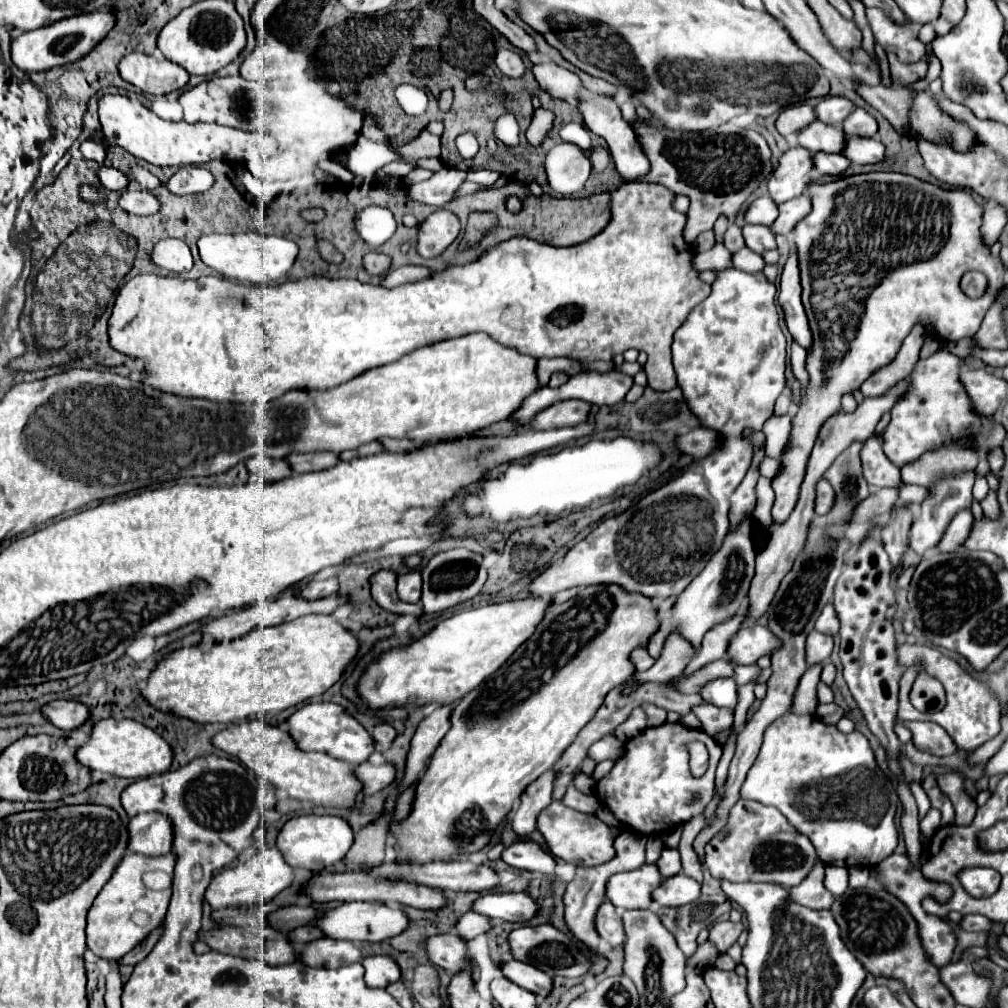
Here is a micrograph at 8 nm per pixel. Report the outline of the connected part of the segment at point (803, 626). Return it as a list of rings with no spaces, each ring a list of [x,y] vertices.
[[[853,441],[837,459],[835,463],[827,469],[827,473],[823,475],[823,479],[827,479],[835,491],[835,503],[831,507],[831,513],[821,515],[821,517],[813,517],[811,525],[809,525],[809,533],[807,533],[807,541],[805,547],[801,549],[797,561],[799,563],[799,571],[793,573],[795,579],[791,579],[791,573],[781,581],[779,591],[775,593],[771,605],[769,605],[769,621],[767,627],[771,629],[771,633],[781,641],[781,645],[777,649],[773,649],[771,653],[771,669],[773,675],[767,681],[767,697],[763,699],[761,707],[749,717],[745,729],[739,733],[737,737],[737,747],[735,747],[735,755],[729,767],[729,775],[723,787],[723,797],[721,803],[715,809],[715,817],[713,821],[703,827],[699,831],[699,835],[693,841],[693,849],[699,857],[699,863],[705,865],[705,845],[725,827],[727,817],[731,807],[735,805],[735,801],[739,799],[739,789],[743,785],[743,779],[747,775],[747,771],[751,769],[759,747],[763,743],[763,731],[767,729],[767,725],[771,725],[777,717],[781,717],[783,713],[789,711],[791,699],[793,699],[793,691],[799,683],[799,677],[805,673],[807,665],[803,661],[803,649],[805,649],[805,639],[807,635],[813,631],[817,617],[821,615],[821,609],[833,599],[833,587],[837,583],[837,577],[841,575],[843,563],[845,563],[845,555],[851,549],[851,541],[847,535],[847,529],[851,525],[851,513],[853,509],[869,495],[869,485],[863,477],[863,469],[861,469],[861,449],[863,449],[863,441]]]

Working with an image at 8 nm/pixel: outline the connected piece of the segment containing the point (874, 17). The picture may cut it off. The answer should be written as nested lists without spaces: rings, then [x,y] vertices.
[[[865,9],[865,15],[873,31],[875,43],[879,43],[885,51],[895,53],[897,59],[903,63],[915,63],[923,59],[925,45],[917,39],[917,31],[911,23],[891,23],[891,19],[887,19],[881,9]]]

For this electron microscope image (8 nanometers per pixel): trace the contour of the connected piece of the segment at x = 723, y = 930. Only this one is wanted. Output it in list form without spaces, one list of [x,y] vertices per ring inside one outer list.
[[[723,921],[723,923],[715,923],[709,929],[709,939],[717,945],[719,953],[725,953],[739,937],[739,933],[745,929],[743,923],[731,923],[731,921]]]

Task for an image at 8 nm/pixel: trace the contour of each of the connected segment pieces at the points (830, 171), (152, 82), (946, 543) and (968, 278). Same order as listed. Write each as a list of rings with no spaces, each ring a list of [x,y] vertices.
[[[823,151],[813,153],[811,161],[815,171],[819,171],[821,175],[841,175],[851,165],[841,153],[835,155],[835,153],[823,153]]]
[[[129,53],[119,63],[121,77],[151,95],[167,95],[177,89],[185,89],[189,83],[189,73],[171,63],[171,61],[157,61],[145,53]]]
[[[963,509],[955,515],[955,523],[949,525],[949,529],[945,531],[943,539],[939,541],[939,551],[955,551],[957,547],[961,547],[963,543],[963,537],[967,537],[969,529],[971,529],[971,521],[973,521],[973,515],[971,511]]]
[[[969,271],[963,275],[961,279],[961,289],[969,295],[969,297],[979,297],[983,291],[985,291],[987,283],[985,283],[985,277],[983,273],[979,271]]]

